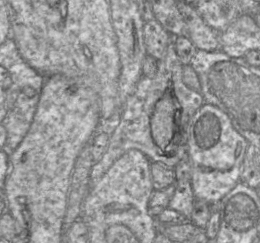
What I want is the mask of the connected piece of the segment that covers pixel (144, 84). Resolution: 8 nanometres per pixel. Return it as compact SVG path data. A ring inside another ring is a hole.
M170 35L171 42L168 43L163 57L158 61L155 76L141 77L135 86L133 93L128 97L120 114L120 120L110 135L108 148L102 159L95 163L91 169L91 182L96 181L104 175L108 169L129 150L138 150L146 155L151 162L160 162L166 167L174 168L181 158L186 154L187 124L193 115L204 105L205 99L200 91L190 89L183 81L183 67L177 53L175 42L176 35ZM165 93L171 93L175 98L176 112L174 115L174 139L169 148L161 149L153 140L150 123L157 102Z

